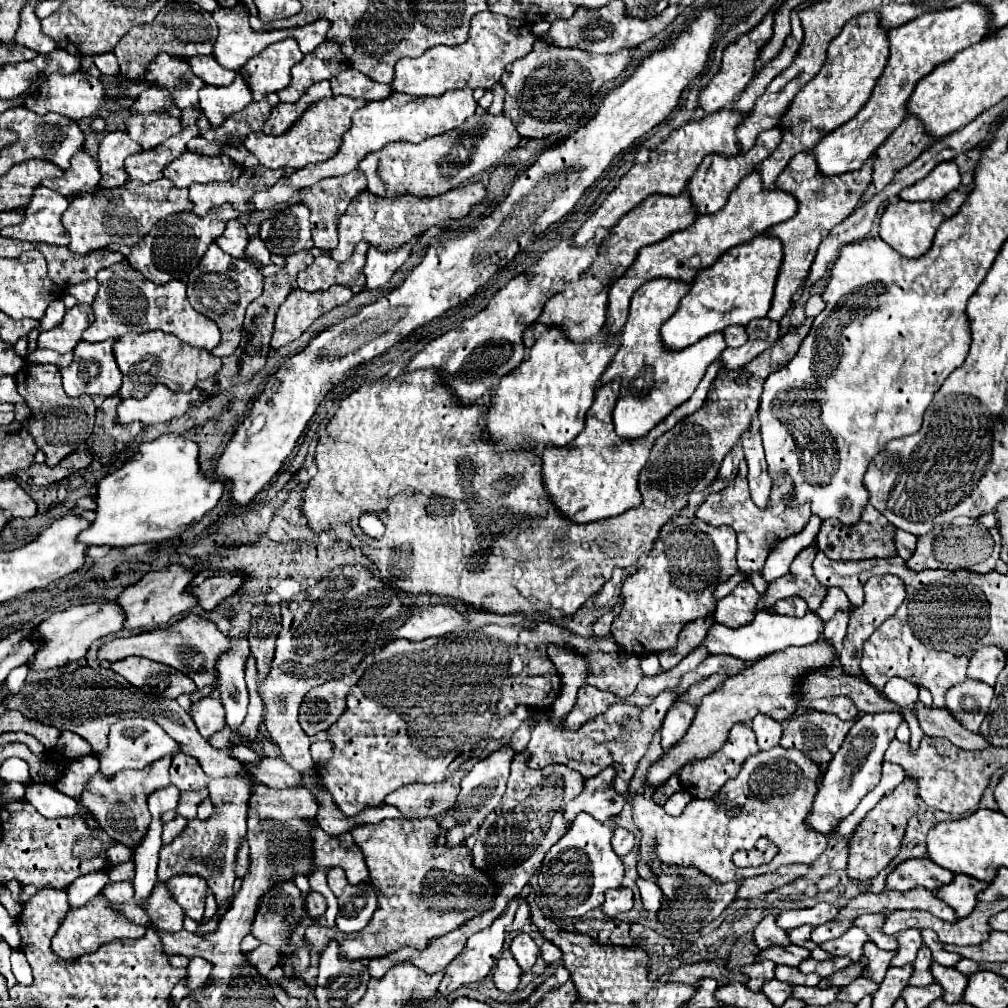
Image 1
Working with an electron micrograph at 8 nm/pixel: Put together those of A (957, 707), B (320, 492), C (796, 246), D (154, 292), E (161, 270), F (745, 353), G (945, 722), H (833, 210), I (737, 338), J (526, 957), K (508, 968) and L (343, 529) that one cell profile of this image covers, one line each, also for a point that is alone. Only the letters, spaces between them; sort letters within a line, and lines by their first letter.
A
B L
C H
D
E
F
G
I
J
K

